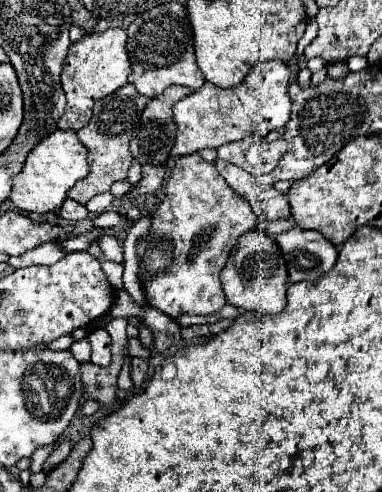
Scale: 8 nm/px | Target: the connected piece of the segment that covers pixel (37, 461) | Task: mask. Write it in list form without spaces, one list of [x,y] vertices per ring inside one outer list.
[[[49,444],[49,446],[39,446],[35,450],[35,454],[31,456],[31,472],[41,472],[43,468],[43,462],[47,460],[47,456],[55,450],[55,444]]]

